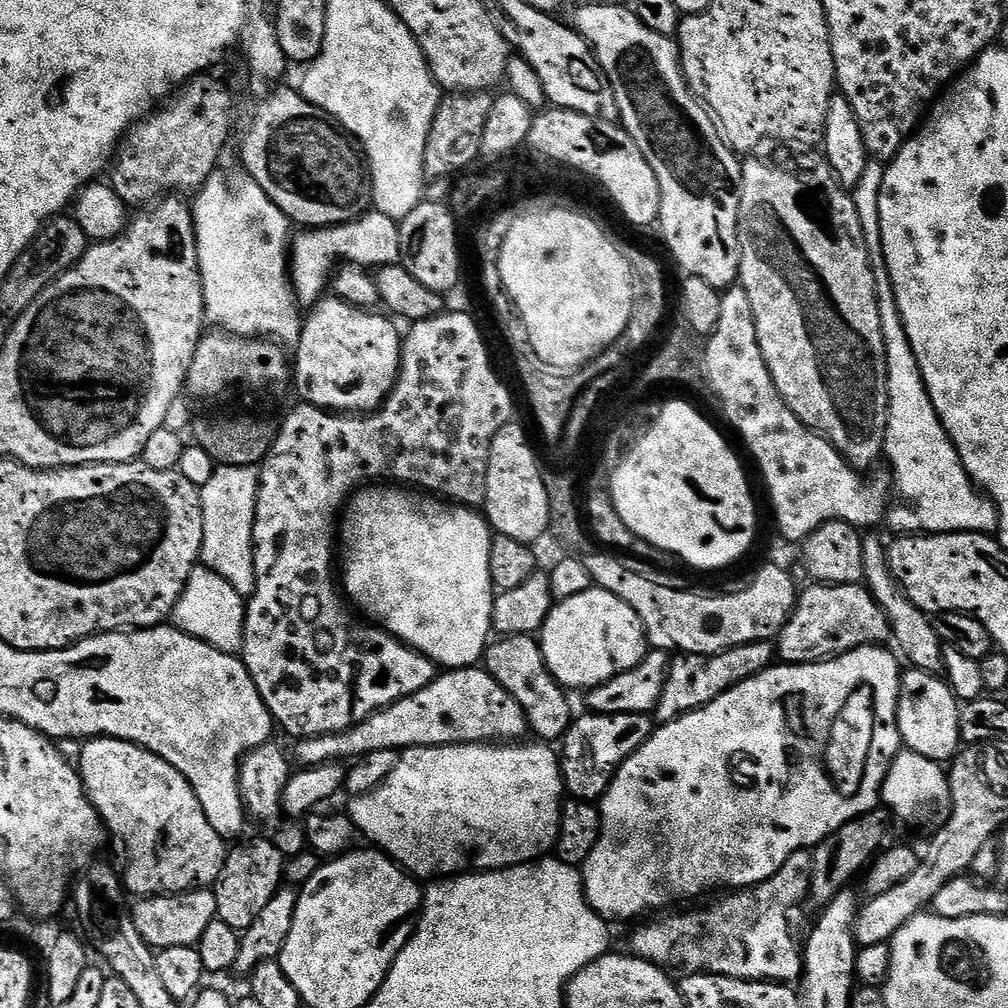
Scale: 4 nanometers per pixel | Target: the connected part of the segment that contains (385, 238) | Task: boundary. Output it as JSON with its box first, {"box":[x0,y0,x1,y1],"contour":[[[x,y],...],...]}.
{"box":[290,210,401,306],"contour":[[[375,210],[368,211],[366,215],[359,216],[349,224],[334,224],[301,233],[290,244],[292,288],[296,291],[296,300],[301,306],[311,306],[325,299],[330,281],[341,262],[369,270],[401,263],[400,225],[397,221],[386,218],[386,214]]]}

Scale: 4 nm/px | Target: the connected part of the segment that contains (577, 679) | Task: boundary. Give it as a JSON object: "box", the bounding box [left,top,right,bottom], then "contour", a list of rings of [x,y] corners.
{"box":[538,586,646,690],"contour":[[[595,586],[586,594],[559,601],[546,618],[538,639],[546,666],[568,690],[597,688],[619,672],[637,668],[646,651],[644,627],[638,614],[622,598],[614,598],[614,594]]]}

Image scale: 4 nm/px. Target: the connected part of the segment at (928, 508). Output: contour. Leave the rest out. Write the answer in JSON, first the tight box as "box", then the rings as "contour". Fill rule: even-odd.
{"box":[854,162,998,534],"contour":[[[869,162],[862,178],[856,183],[854,199],[858,218],[862,222],[862,234],[872,256],[878,310],[882,318],[882,338],[886,346],[888,425],[884,439],[884,456],[892,459],[891,475],[894,477],[894,488],[895,491],[896,488],[900,491],[900,496],[904,499],[904,508],[891,509],[892,528],[896,534],[988,532],[991,524],[993,527],[998,520],[996,505],[987,495],[981,494],[976,485],[968,479],[968,471],[962,466],[956,448],[934,410],[934,402],[930,402],[930,394],[924,385],[918,358],[910,346],[910,338],[906,334],[896,305],[896,296],[892,293],[878,218],[878,198],[882,194],[884,170],[883,163]]]}

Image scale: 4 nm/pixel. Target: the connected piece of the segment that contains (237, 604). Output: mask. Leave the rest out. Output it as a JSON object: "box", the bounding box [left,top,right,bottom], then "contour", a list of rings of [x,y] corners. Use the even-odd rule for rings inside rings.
{"box":[174,566,246,653],"contour":[[[197,566],[190,574],[188,585],[178,598],[174,613],[175,627],[188,636],[198,638],[219,652],[239,653],[244,647],[244,618],[246,615],[246,600],[214,570]]]}

